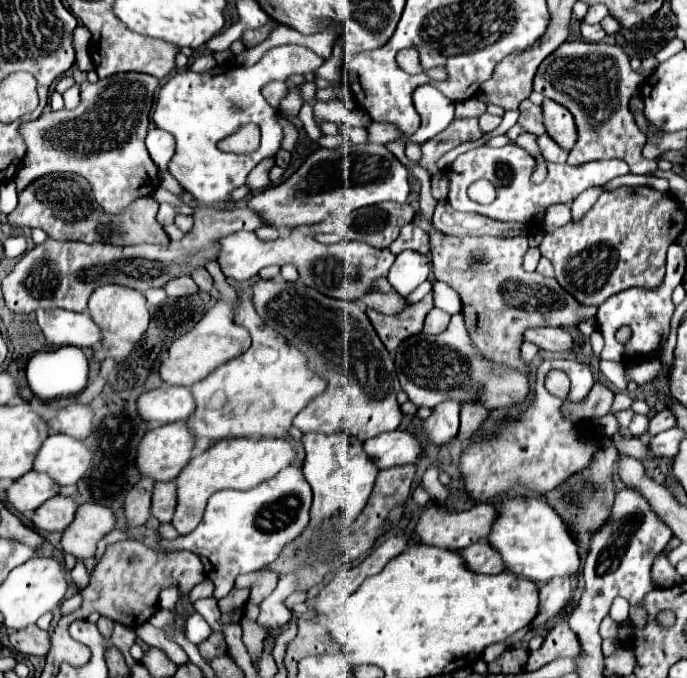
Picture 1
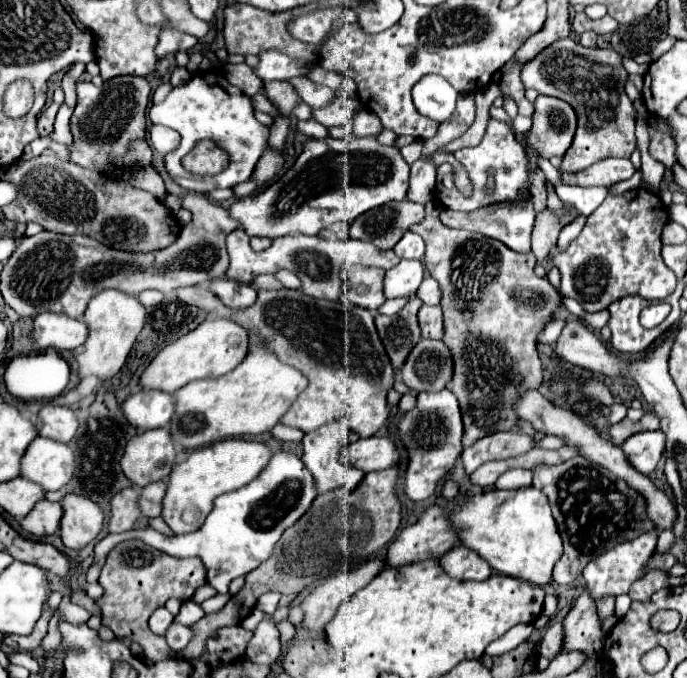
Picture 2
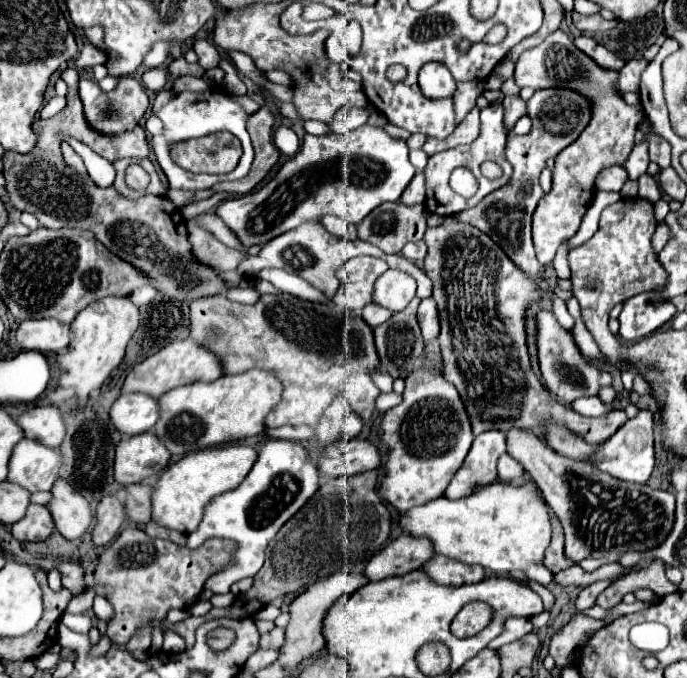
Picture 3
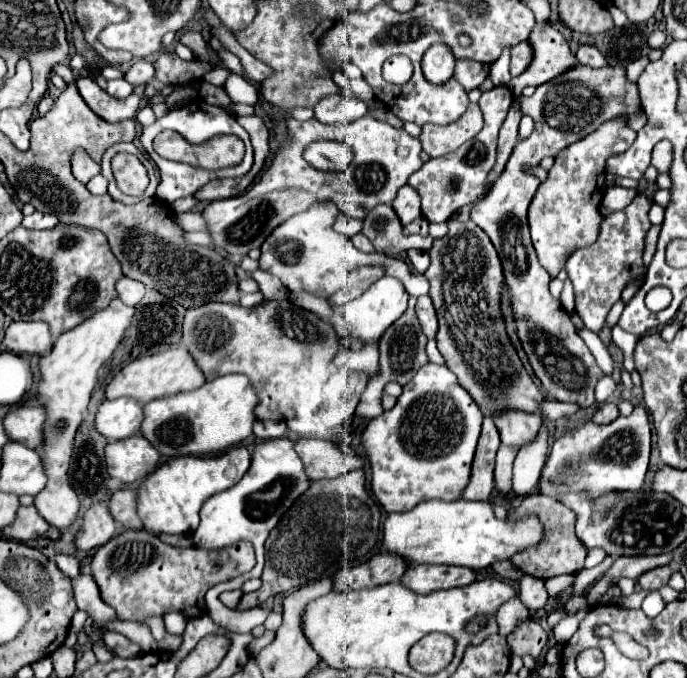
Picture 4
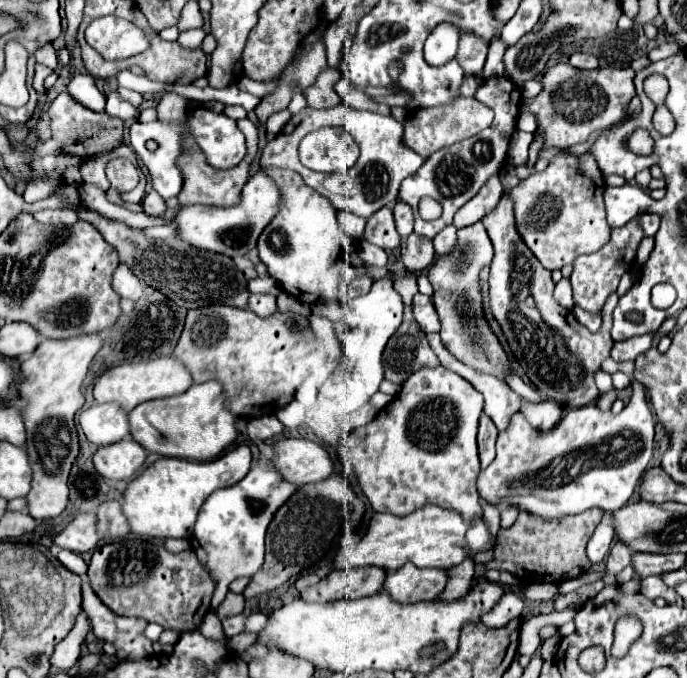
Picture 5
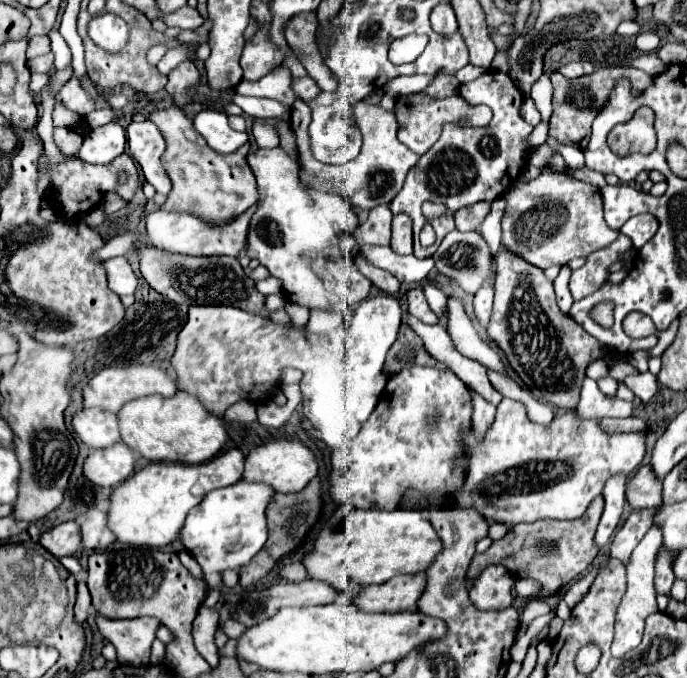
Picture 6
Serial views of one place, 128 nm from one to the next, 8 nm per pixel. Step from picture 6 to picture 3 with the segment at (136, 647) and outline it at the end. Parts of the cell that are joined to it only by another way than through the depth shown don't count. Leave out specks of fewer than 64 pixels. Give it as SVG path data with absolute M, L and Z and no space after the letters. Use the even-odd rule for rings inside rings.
M56 560L56 570L60 572L62 576L62 584L64 588L68 588L72 594L80 594L86 584L84 584L84 570L78 562L62 562L62 560Z

